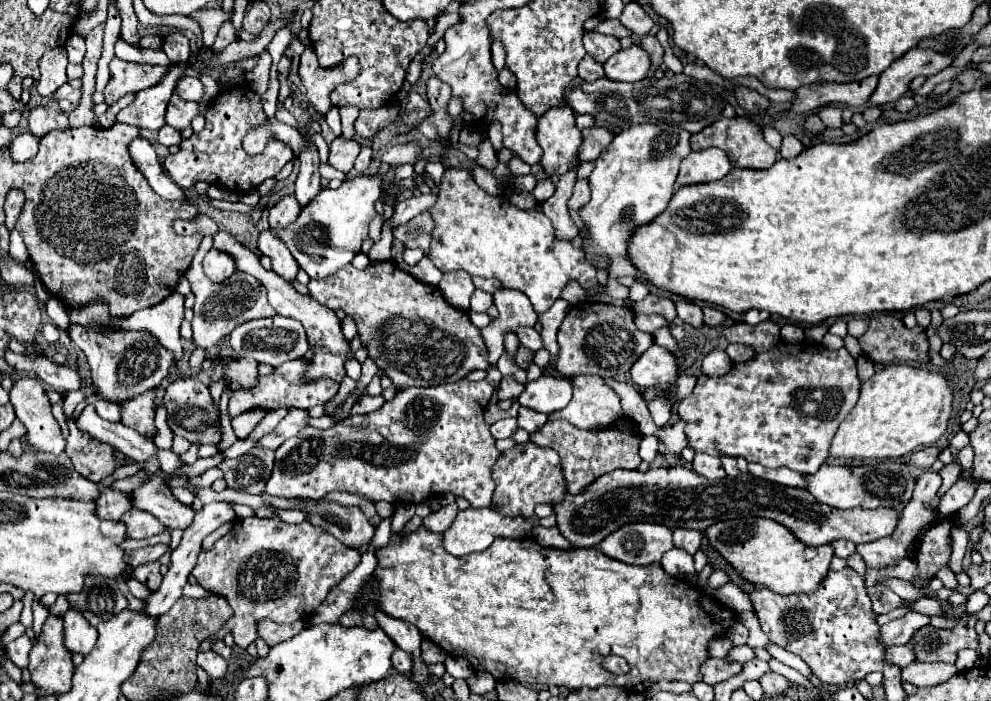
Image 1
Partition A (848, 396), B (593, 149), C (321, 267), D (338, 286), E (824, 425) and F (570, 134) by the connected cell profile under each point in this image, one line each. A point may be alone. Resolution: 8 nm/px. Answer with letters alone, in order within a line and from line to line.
A E
B
C
D
F

